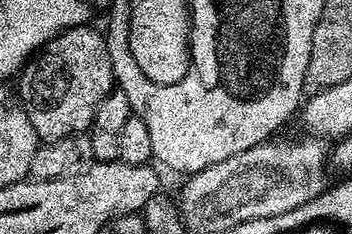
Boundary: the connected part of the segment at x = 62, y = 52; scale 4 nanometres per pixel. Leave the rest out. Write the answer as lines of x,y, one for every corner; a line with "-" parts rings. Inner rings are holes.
87,24
63,30
51,42
45,42
42,49
31,56
17,75
18,99
22,101
22,107
28,112
28,120
32,120
32,128
36,128
42,142
64,140
64,136
89,131
96,116
96,108
100,108
100,104
108,97
110,91
115,89
112,56
108,52
105,33
101,29
93,30
92,27
93,25

